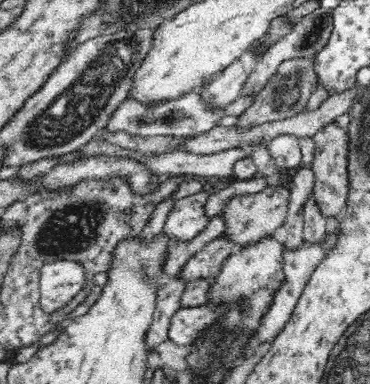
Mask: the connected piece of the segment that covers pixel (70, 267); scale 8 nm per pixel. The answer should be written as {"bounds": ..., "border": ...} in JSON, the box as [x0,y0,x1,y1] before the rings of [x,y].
{"bounds":[40,262,84,313],"border":[[[54,262],[40,270],[40,307],[45,313],[61,309],[84,284],[84,269],[76,262]]]}

